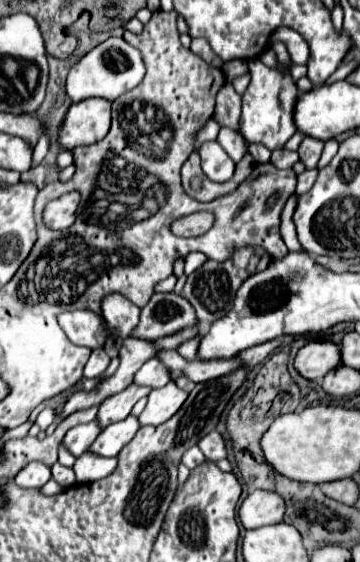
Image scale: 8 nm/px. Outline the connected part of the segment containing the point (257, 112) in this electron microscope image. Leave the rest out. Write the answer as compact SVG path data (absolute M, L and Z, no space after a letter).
M281 41L274 43L274 52L278 59L278 67L266 67L258 59L248 61L250 69L250 85L242 97L242 119L240 119L240 135L246 139L246 143L262 143L270 151L282 149L284 143L294 135L296 123L294 123L294 107L298 99L298 87L296 81L290 75L290 55Z

